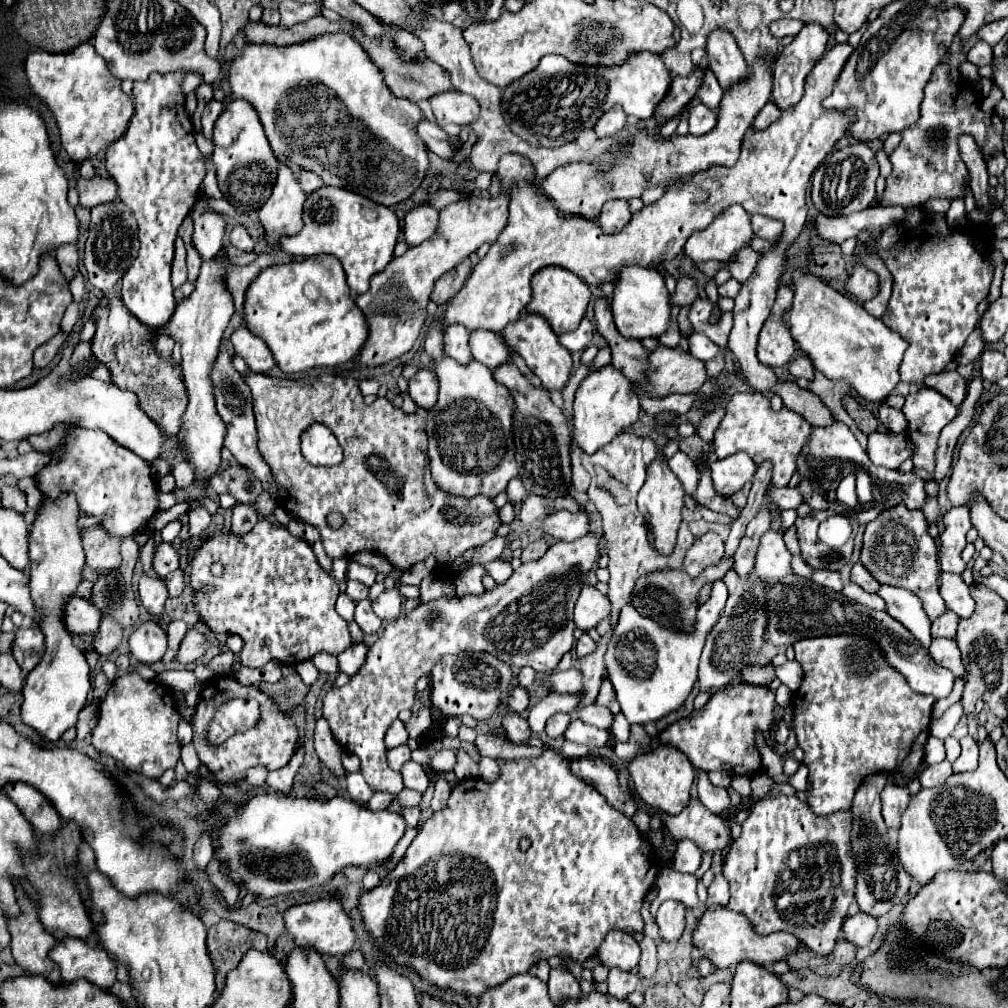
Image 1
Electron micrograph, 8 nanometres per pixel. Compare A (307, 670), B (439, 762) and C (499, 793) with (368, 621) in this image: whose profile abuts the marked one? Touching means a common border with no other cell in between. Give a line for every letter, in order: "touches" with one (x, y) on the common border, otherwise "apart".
A: apart
B: apart
C: apart

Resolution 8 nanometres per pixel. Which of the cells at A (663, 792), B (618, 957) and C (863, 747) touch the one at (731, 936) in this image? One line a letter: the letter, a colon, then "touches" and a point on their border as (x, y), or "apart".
A: apart
B: apart
C: apart

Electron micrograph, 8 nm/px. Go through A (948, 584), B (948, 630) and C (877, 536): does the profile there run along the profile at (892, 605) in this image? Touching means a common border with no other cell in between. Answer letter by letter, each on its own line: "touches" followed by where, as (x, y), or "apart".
A: apart
B: touches (930, 629)
C: touches (912, 592)

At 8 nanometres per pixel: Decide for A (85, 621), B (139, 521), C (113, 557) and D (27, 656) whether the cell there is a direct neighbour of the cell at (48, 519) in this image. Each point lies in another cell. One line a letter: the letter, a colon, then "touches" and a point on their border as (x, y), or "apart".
A: touches (62, 616)
B: touches (67, 492)
C: touches (83, 549)
D: touches (44, 648)

